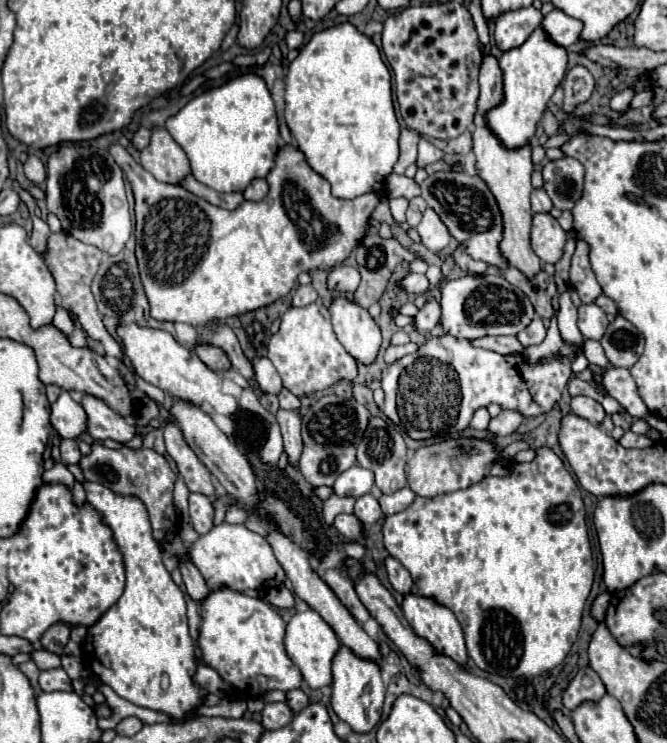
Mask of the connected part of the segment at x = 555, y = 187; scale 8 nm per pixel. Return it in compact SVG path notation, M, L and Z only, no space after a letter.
M562 157L558 161L548 161L542 169L544 191L554 201L558 209L572 209L582 195L584 167L572 157Z

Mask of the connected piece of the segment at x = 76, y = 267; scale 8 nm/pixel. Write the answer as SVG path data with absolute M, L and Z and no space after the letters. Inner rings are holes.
M60 231L60 233L52 233L48 237L48 243L46 243L46 253L40 253L40 257L44 259L44 263L48 265L48 269L52 271L54 279L56 279L56 289L58 289L58 295L60 295L60 301L62 301L62 307L72 313L78 323L82 325L82 329L86 331L86 335L90 339L96 339L104 345L106 349L106 355L124 363L132 373L134 373L134 381L138 385L138 389L142 393L146 393L150 399L154 399L156 403L164 403L166 395L162 389L154 387L152 383L140 379L140 375L136 375L136 369L132 367L132 361L124 355L124 347L118 339L114 339L108 329L104 327L102 323L102 315L98 313L98 307L96 307L96 301L94 301L94 295L90 291L90 285L92 285L92 279L98 271L98 265L100 265L100 259L102 259L102 251L98 247L92 247L92 245L86 245L86 243L80 243L78 239L72 239L72 235L68 235L66 231Z

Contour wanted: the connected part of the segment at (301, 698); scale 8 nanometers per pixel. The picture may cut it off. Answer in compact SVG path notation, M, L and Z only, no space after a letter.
M294 689L294 691L288 691L286 693L286 703L288 703L288 707L292 707L292 711L294 711L294 715L298 715L306 705L308 705L308 697L304 695L304 691L300 691L300 689Z

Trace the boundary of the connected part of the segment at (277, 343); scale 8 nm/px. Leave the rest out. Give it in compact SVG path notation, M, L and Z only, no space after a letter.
M318 303L308 307L290 307L282 315L282 325L268 343L268 359L282 377L284 387L296 397L306 397L338 381L354 381L358 375L358 363L336 339L328 315L324 315Z

